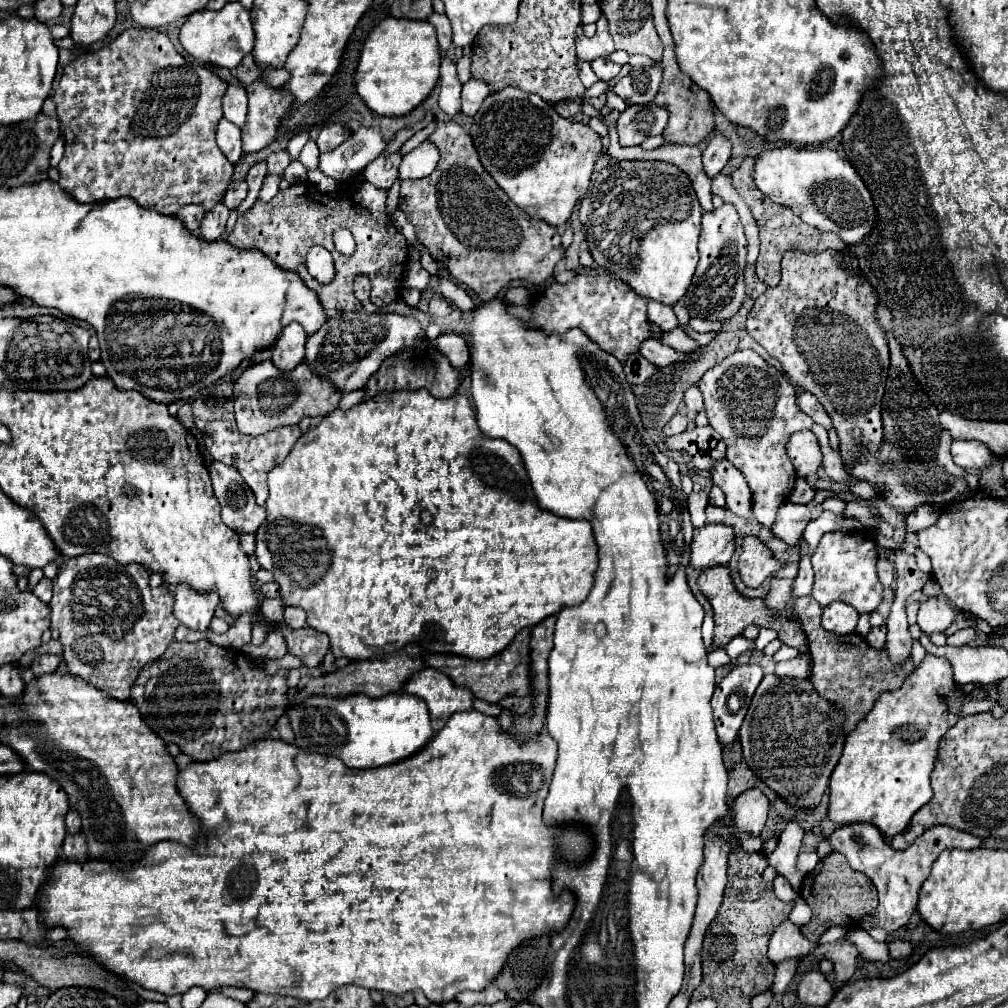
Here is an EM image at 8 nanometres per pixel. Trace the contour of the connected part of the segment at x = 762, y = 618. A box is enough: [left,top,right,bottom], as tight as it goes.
[698,566,808,653]

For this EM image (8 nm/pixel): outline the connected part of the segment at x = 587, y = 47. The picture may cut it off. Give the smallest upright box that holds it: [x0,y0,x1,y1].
[576,28,614,62]

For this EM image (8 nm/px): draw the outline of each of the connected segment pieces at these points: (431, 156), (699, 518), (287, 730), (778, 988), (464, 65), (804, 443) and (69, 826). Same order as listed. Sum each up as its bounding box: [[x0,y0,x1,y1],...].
[[400,140,438,180],[688,492,708,528],[274,715,295,743],[772,958,800,994],[457,46,472,84],[786,430,822,478],[66,810,81,834]]

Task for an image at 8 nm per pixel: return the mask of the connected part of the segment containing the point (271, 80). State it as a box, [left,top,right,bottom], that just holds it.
[262,68,291,87]

